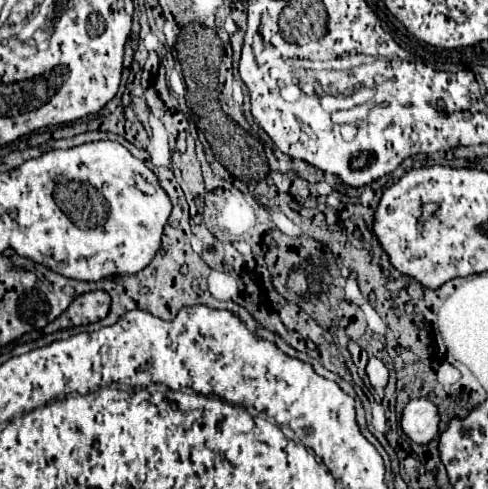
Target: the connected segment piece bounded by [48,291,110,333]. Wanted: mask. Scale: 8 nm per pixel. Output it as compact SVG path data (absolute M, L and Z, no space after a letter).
M106 291L84 293L76 301L72 301L72 305L56 321L52 321L52 325L48 325L48 333L102 321L108 315L108 311L110 311L110 295Z

